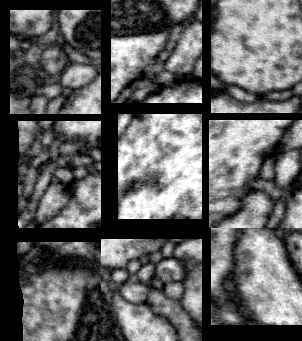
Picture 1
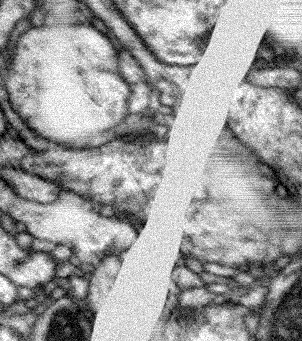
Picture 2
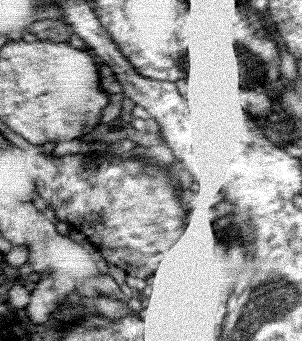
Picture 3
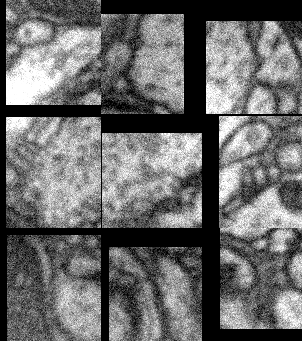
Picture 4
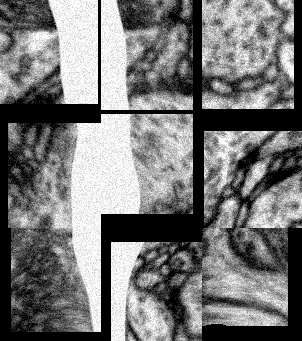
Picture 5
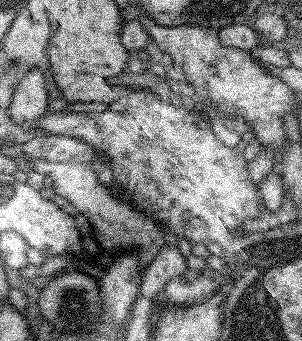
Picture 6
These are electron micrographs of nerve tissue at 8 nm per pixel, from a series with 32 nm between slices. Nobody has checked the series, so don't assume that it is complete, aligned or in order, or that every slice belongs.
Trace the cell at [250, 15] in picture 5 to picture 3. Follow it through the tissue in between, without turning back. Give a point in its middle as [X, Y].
[44, 94]

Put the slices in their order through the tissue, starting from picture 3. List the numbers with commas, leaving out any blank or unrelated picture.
3, 2, 6, 4, 5, 1

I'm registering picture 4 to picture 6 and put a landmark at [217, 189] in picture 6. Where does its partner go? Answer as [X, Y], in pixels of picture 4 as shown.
[58, 187]

